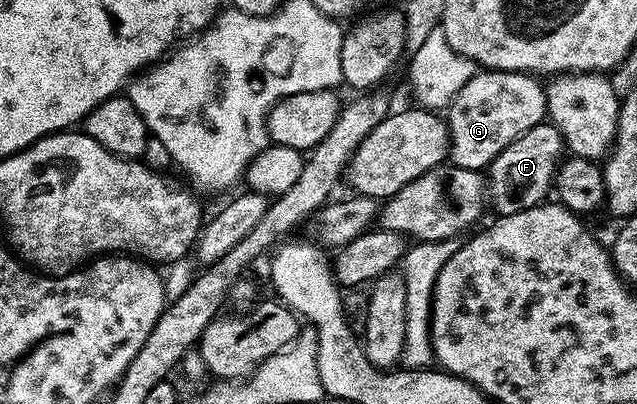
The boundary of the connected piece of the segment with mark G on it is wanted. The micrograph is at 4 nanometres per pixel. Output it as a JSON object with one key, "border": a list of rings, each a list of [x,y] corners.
{"border":[[[500,69],[476,71],[445,109],[451,136],[450,164],[466,169],[486,170],[513,139],[525,135],[529,127],[544,124],[547,101],[544,84],[530,73],[510,73]]]}

